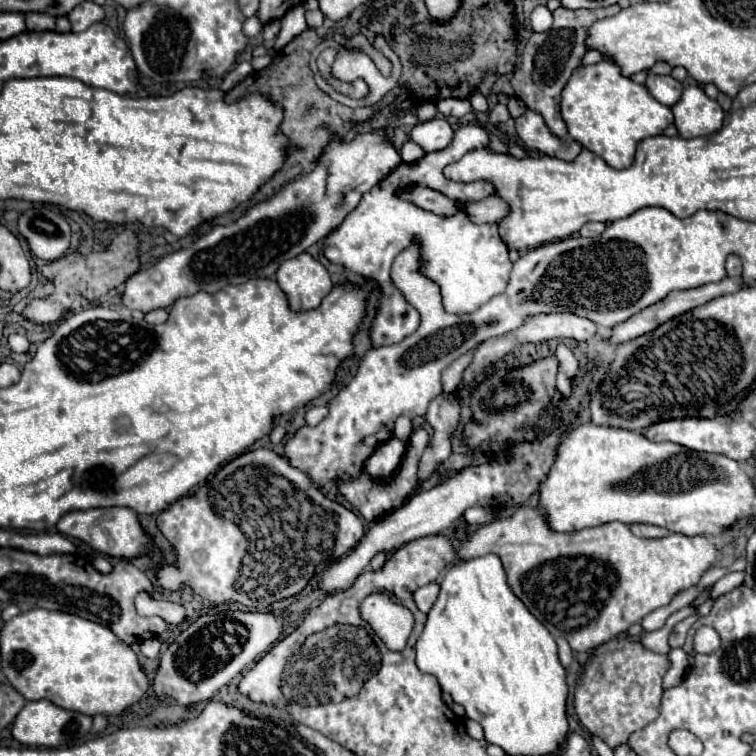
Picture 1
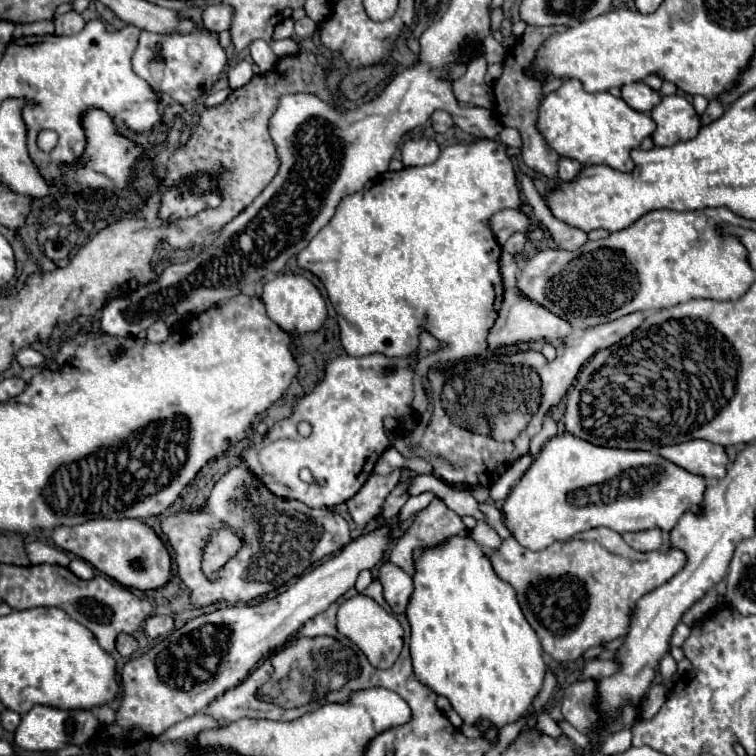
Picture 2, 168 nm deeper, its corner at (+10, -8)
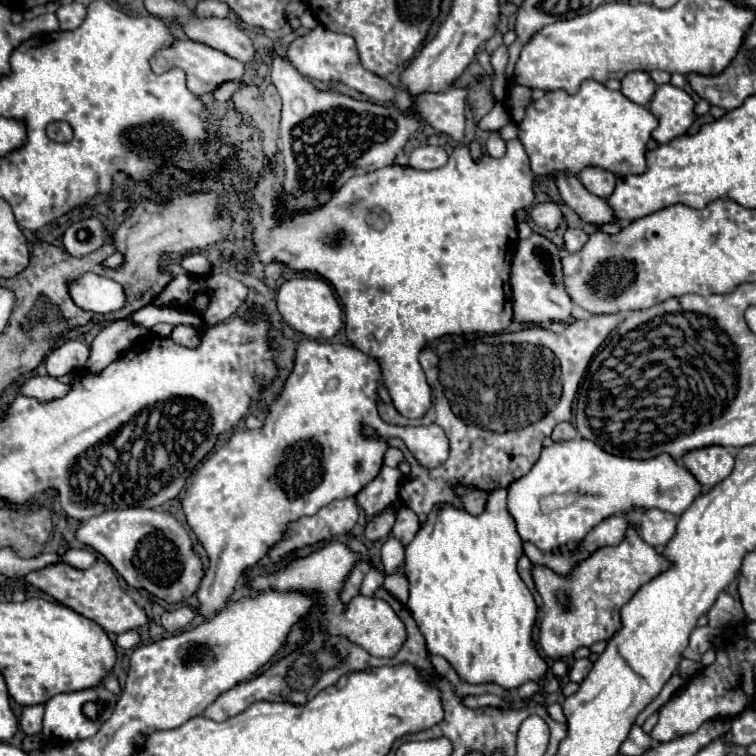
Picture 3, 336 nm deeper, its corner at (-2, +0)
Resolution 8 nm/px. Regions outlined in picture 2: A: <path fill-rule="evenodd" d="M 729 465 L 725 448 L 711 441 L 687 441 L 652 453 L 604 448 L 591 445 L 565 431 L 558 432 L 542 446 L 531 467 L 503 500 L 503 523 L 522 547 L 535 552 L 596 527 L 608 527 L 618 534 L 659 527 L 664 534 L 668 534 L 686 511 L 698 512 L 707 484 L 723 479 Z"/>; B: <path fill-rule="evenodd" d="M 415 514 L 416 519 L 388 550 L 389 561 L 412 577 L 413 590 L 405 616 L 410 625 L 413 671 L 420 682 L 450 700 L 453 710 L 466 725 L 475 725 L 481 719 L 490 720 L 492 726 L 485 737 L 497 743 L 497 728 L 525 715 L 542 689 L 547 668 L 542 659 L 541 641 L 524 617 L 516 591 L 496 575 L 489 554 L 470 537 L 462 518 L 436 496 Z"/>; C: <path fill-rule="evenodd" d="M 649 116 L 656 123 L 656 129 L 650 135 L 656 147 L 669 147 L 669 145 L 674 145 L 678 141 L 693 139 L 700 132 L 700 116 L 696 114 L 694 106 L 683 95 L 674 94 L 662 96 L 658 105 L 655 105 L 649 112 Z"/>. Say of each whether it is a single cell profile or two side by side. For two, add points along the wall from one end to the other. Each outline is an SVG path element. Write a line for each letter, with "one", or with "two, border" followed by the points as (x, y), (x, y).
A: two, border (658, 453), (682, 468), (694, 474), (699, 474), (708, 482)
B: two, border (469, 534), (450, 535), (431, 546), (417, 548), (412, 553), (411, 575)
C: one

